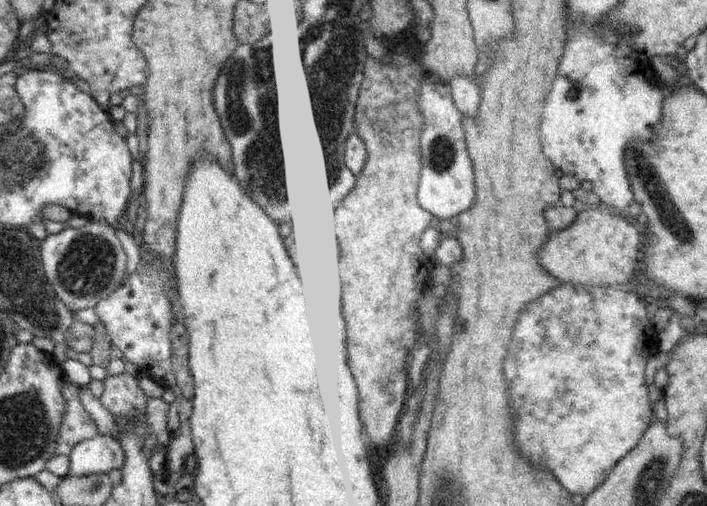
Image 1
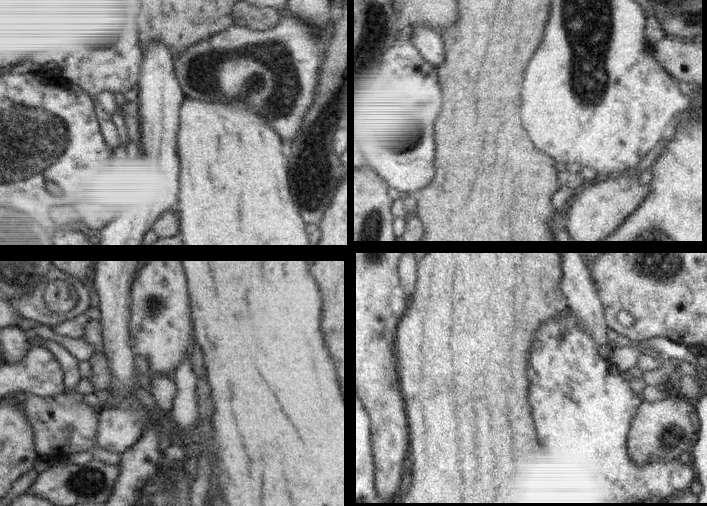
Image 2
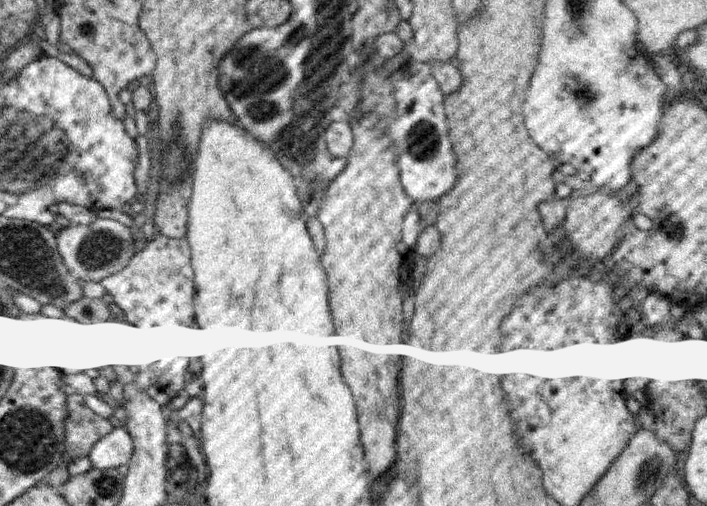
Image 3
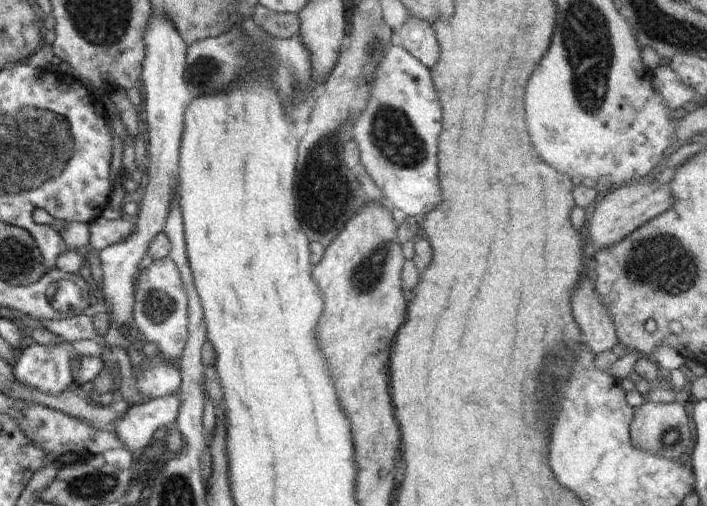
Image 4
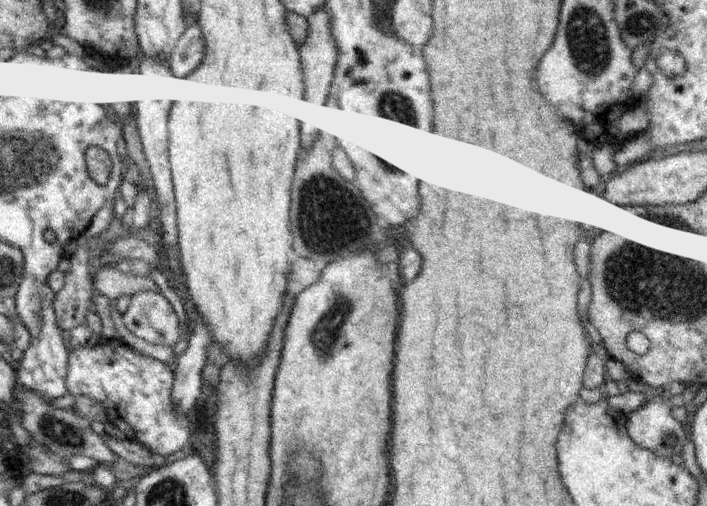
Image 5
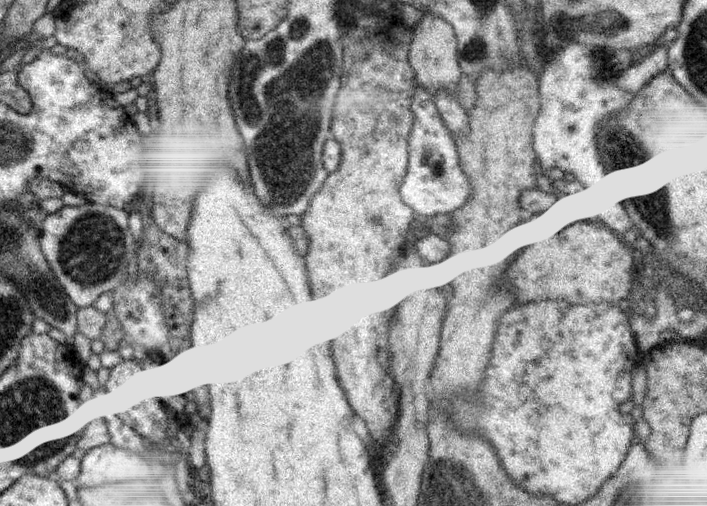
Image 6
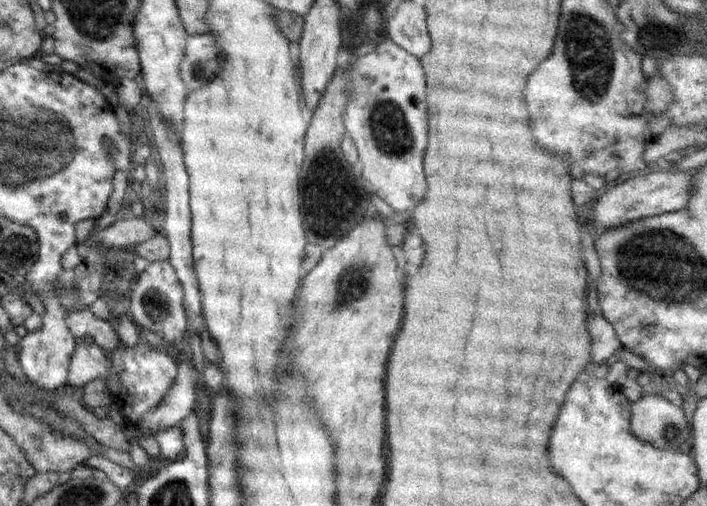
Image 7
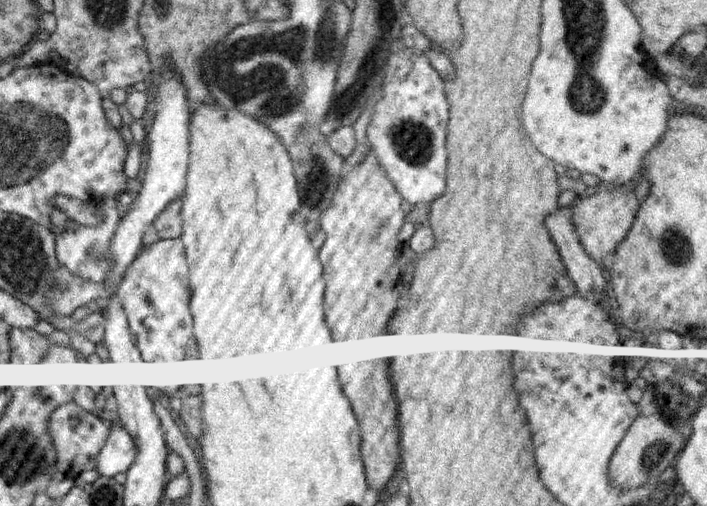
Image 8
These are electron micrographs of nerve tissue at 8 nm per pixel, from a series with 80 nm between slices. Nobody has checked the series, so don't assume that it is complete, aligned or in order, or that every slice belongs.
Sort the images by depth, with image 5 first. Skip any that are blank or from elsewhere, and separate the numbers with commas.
5, 7, 4, 2, 8, 3, 1, 6

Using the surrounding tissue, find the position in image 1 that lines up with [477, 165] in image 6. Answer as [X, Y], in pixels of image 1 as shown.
[492, 167]

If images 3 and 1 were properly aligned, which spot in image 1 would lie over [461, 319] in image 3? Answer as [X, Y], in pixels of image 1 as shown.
[481, 323]

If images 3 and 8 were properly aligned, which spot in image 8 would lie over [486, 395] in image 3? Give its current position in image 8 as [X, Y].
[486, 389]

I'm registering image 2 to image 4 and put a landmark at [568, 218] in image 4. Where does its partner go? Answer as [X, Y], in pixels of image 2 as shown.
[556, 201]

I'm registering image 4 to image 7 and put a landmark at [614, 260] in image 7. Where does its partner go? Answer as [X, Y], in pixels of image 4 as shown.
[612, 261]

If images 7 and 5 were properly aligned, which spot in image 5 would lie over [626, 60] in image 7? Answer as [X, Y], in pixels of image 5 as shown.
[625, 43]

